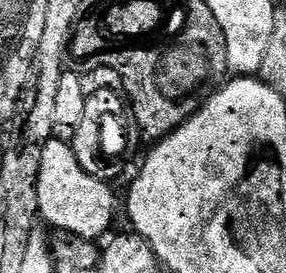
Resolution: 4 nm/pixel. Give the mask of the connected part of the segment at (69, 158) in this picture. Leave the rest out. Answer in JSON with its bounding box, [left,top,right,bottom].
[39,140,113,241]

